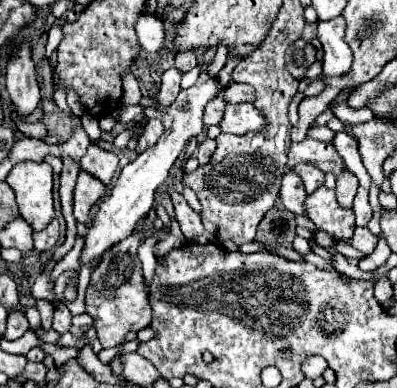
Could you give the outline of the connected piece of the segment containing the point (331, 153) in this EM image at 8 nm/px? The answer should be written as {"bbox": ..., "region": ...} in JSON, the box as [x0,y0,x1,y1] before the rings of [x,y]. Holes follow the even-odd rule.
{"bbox":[287,138,347,176],"region":[[[305,138],[303,142],[293,144],[289,150],[289,162],[287,162],[289,166],[305,162],[305,160],[317,164],[323,172],[331,172],[335,176],[341,176],[343,172],[347,172],[347,166],[345,166],[343,158],[339,158],[335,146],[325,144],[325,142],[317,142],[313,138],[311,140]],[[333,158],[337,158],[335,164],[333,164]]]}

